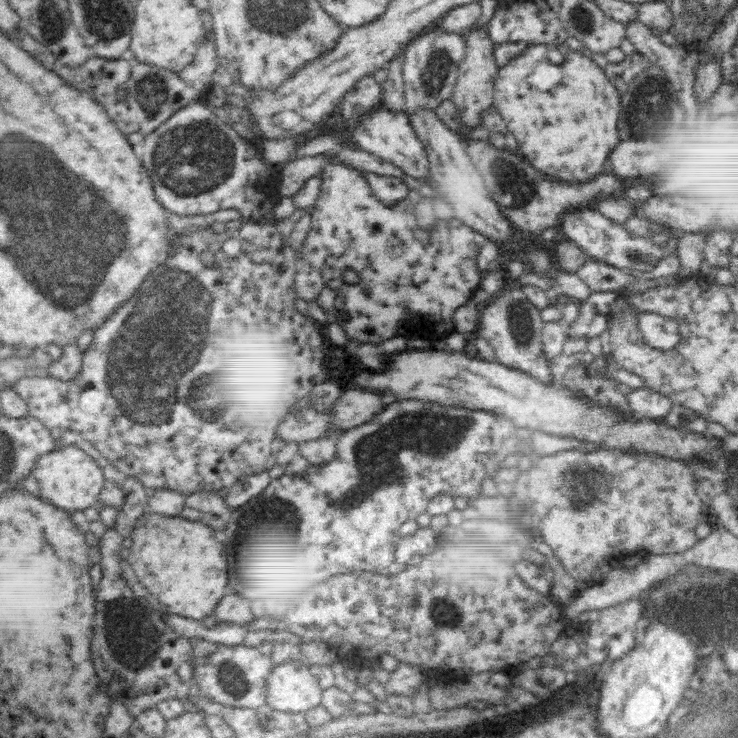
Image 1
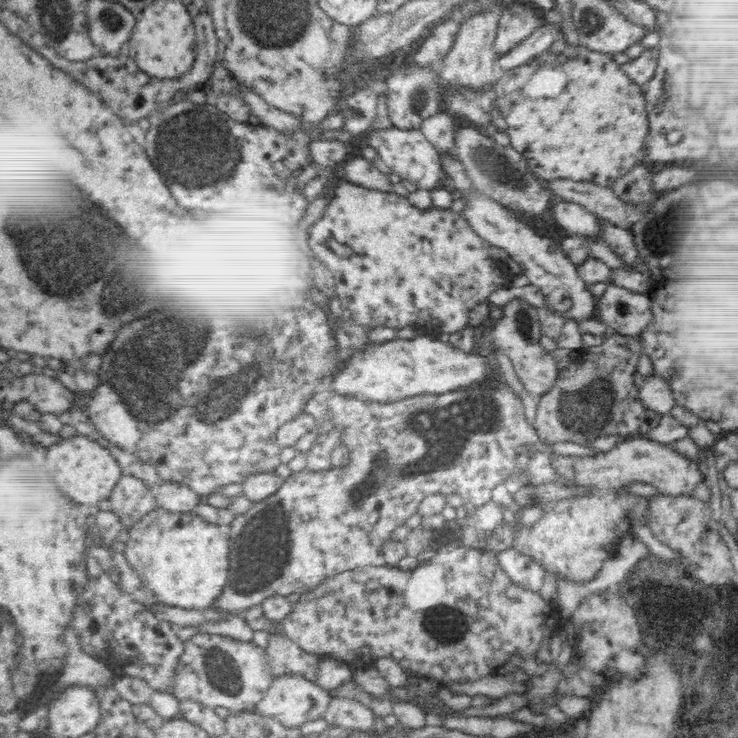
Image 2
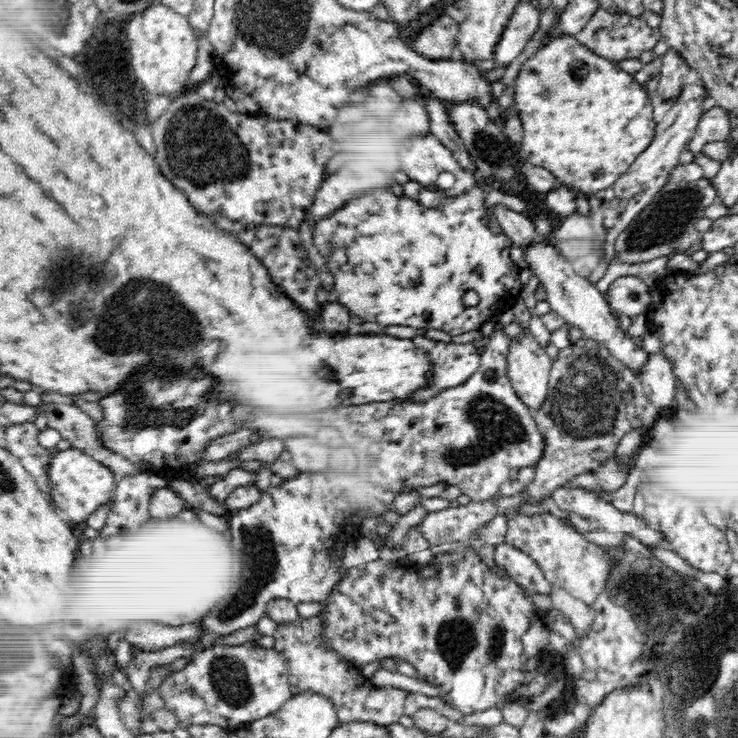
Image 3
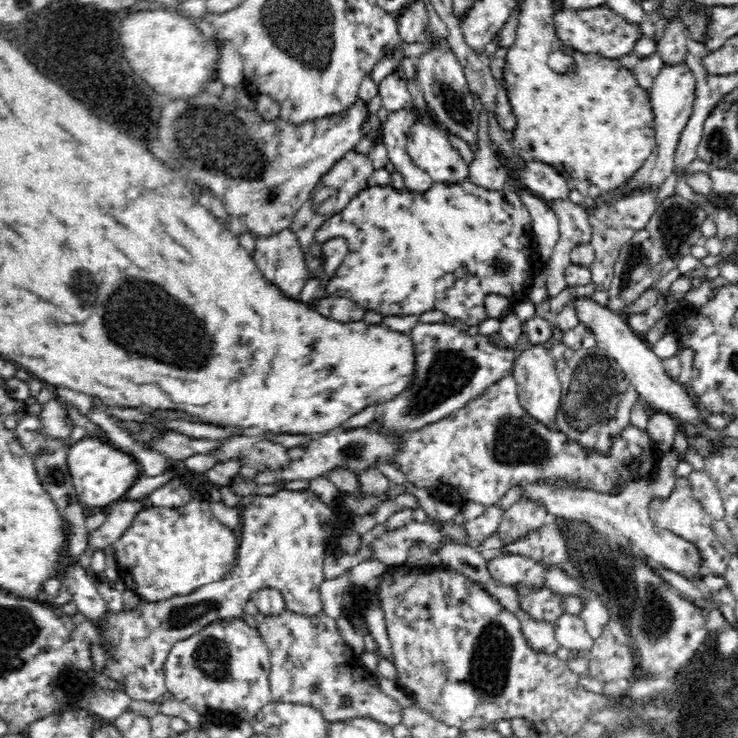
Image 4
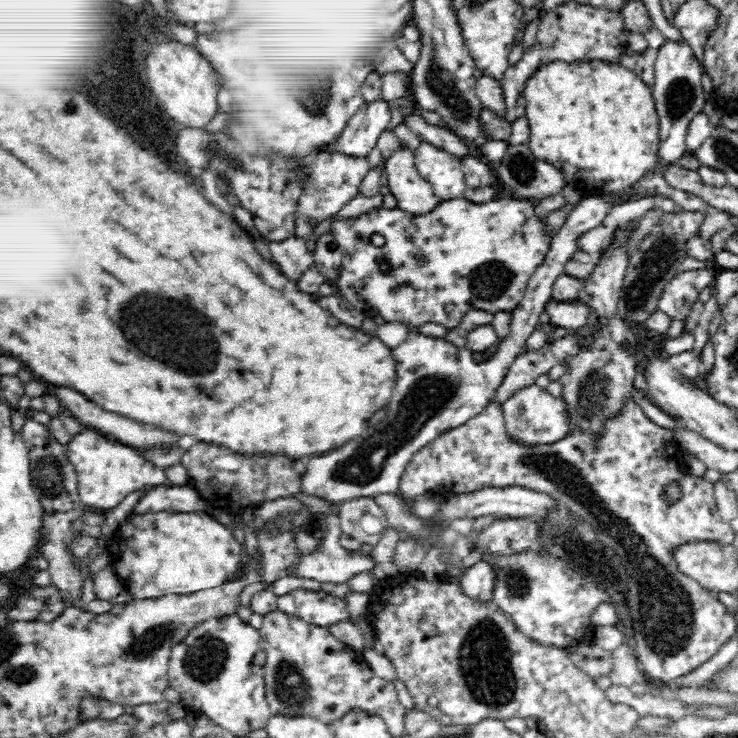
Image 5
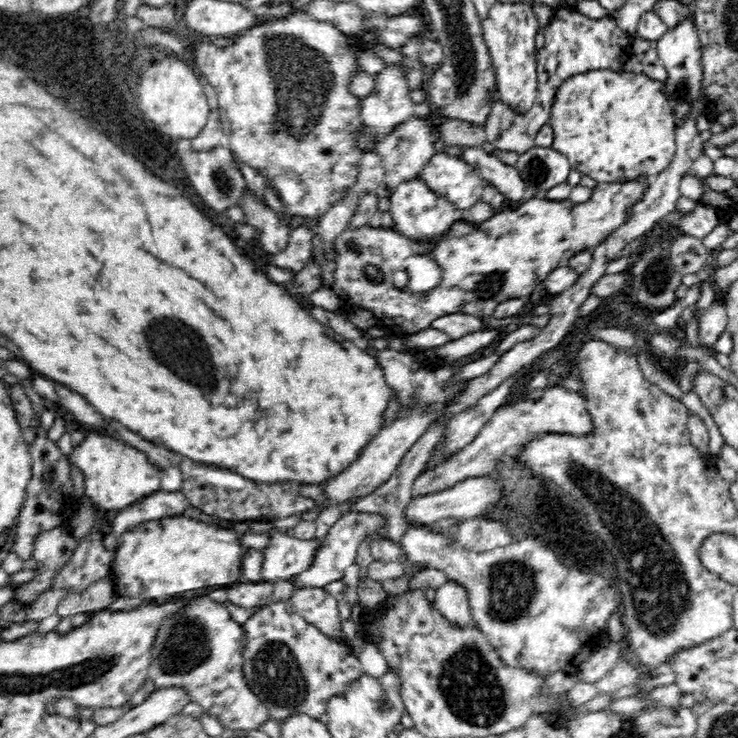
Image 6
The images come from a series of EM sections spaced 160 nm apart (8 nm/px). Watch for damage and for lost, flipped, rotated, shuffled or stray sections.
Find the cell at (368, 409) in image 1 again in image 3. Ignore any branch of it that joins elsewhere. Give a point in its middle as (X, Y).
(308, 454)

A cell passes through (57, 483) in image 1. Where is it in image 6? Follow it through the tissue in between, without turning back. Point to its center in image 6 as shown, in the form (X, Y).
(115, 477)

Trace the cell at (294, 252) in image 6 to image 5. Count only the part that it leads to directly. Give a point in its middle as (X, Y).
(290, 256)

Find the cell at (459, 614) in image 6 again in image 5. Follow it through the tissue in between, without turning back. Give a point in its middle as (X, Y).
(480, 581)

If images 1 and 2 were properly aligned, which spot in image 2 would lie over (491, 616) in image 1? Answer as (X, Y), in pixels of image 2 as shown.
(486, 615)

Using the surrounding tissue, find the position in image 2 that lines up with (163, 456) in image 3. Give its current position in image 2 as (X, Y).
(179, 451)

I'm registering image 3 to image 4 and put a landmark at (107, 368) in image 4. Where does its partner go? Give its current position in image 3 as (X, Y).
(102, 379)

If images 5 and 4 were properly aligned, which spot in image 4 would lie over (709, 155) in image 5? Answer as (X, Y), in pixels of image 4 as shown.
(709, 158)

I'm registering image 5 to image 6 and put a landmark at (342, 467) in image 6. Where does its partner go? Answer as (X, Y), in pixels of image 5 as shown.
(348, 463)

